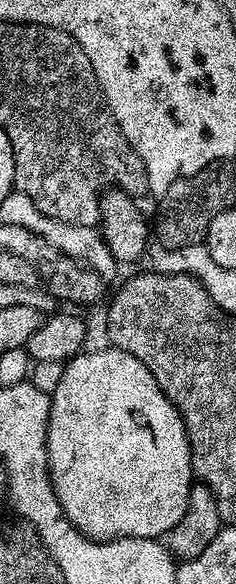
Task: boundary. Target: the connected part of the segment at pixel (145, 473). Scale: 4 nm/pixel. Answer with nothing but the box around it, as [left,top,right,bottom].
[47,348,193,542]

